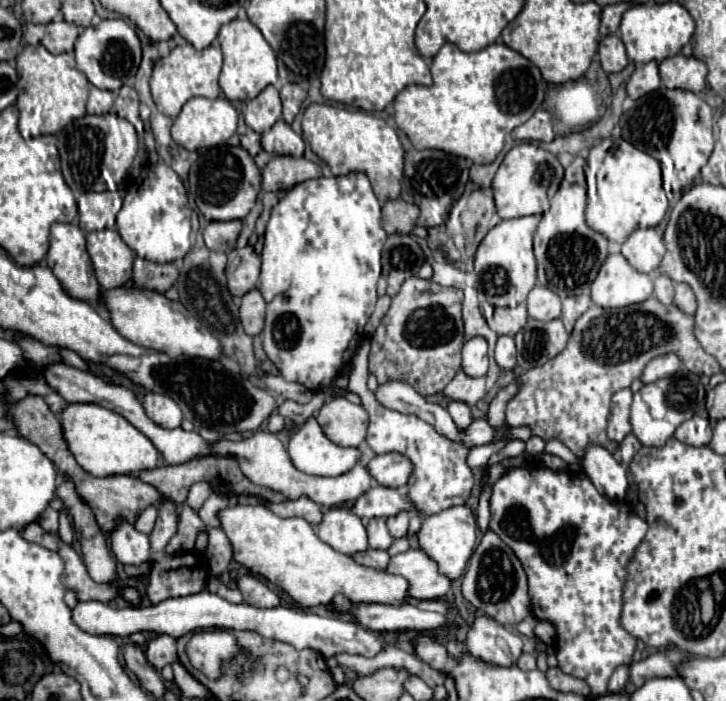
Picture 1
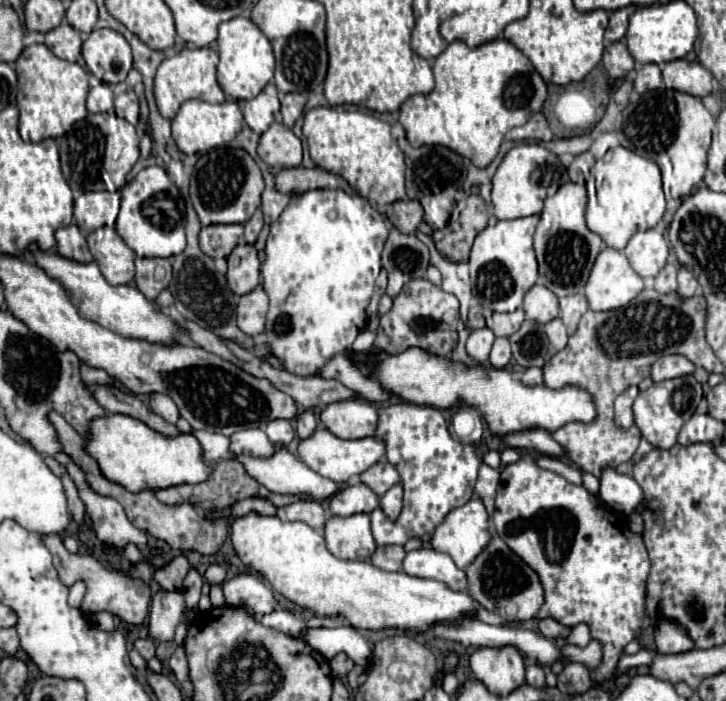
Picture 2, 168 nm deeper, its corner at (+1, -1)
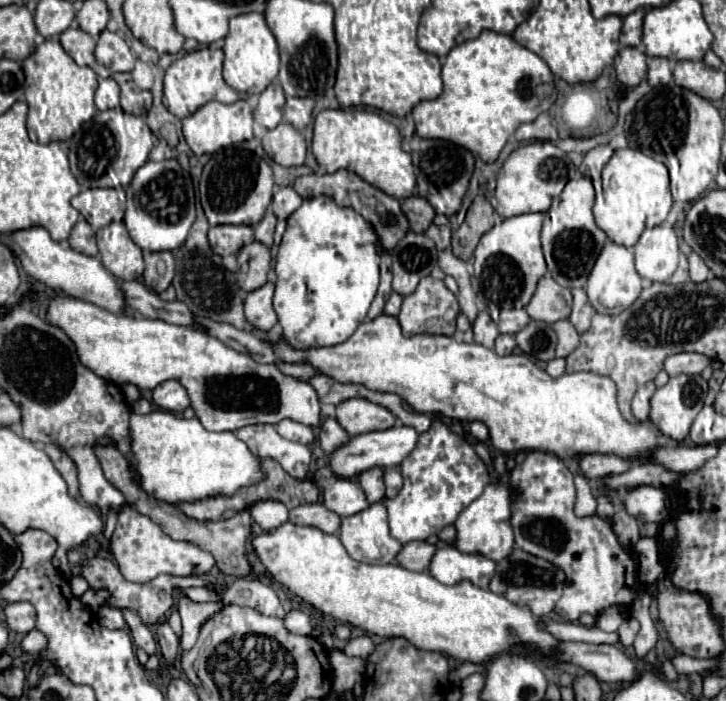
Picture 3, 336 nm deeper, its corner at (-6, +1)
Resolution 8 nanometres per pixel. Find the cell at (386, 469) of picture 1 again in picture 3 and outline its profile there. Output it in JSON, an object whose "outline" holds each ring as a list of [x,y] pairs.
{"outline":[[[373,467],[367,469],[359,475],[359,485],[367,495],[369,503],[377,503],[385,497],[385,485],[383,485],[383,469],[381,467]]]}

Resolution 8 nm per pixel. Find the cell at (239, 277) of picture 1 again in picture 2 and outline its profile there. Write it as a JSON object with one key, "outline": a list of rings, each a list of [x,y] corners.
{"outline":[[[238,245],[228,257],[228,287],[246,295],[260,283],[260,259],[254,245]]]}

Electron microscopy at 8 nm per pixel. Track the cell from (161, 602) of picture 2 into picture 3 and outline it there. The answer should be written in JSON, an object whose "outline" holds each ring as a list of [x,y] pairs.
{"outline":[[[167,621],[159,625],[159,629],[157,629],[157,639],[159,639],[159,645],[161,645],[163,657],[165,657],[169,663],[173,663],[175,657],[177,657],[177,653],[179,653],[179,637],[173,633],[173,629],[171,629],[171,625],[169,625]]]}

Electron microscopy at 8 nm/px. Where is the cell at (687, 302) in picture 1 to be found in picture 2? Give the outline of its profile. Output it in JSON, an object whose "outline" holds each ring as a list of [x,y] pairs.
{"outline":[[[680,265],[680,269],[678,269],[678,293],[684,295],[684,297],[692,297],[692,295],[698,293],[698,289],[700,287],[698,287],[694,273],[688,267]]]}

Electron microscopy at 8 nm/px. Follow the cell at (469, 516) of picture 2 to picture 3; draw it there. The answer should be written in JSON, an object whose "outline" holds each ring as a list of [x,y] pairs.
{"outline":[[[503,483],[487,485],[483,495],[475,499],[467,509],[463,509],[463,513],[455,521],[455,529],[457,529],[455,547],[461,553],[483,553],[483,557],[491,557],[491,561],[501,561],[511,553],[513,531],[509,525],[509,517],[511,517],[509,495],[511,489],[505,487]]]}

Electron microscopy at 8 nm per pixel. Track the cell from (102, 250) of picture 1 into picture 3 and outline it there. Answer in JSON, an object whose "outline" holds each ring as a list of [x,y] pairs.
{"outline":[[[111,223],[97,231],[101,263],[121,281],[135,281],[143,275],[141,249],[131,241],[123,223]]]}

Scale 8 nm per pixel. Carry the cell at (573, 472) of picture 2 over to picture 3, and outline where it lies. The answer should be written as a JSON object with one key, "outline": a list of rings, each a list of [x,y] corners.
{"outline":[[[575,473],[575,487],[577,487],[577,503],[575,503],[575,513],[577,515],[593,515],[595,513],[595,495],[591,491],[589,479],[581,473]]]}

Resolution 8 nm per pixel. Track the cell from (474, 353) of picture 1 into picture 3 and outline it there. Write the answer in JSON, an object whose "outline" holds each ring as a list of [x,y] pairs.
{"outline":[[[481,311],[473,321],[473,333],[475,333],[475,343],[491,349],[495,345],[499,329],[497,329],[497,323],[493,323],[493,319],[489,317],[489,313]]]}

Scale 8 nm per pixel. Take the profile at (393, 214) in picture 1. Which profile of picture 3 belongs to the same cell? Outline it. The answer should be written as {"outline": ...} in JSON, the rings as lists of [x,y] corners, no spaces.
{"outline":[[[413,195],[403,201],[403,213],[409,219],[411,231],[415,231],[415,233],[423,233],[435,217],[435,209],[429,205],[427,199],[423,199],[419,195]]]}

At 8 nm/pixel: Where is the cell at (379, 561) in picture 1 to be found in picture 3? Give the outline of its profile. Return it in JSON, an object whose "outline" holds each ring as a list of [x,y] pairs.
{"outline":[[[413,541],[403,545],[403,549],[395,557],[395,563],[399,563],[409,571],[427,571],[433,553],[435,553],[435,545],[429,545],[425,541]]]}

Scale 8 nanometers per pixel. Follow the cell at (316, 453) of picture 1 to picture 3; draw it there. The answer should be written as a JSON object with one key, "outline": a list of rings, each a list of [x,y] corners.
{"outline":[[[395,425],[391,429],[385,429],[385,431],[363,433],[363,435],[351,437],[345,445],[341,445],[333,453],[329,453],[329,467],[337,477],[351,479],[351,477],[355,477],[371,467],[399,465],[413,451],[415,443],[417,443],[417,431],[413,427],[405,427],[405,425]]]}

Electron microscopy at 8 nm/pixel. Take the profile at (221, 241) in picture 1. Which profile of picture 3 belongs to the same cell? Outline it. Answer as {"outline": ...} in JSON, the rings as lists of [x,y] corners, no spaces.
{"outline":[[[217,225],[209,229],[209,243],[217,255],[237,253],[243,245],[253,241],[249,225]]]}

